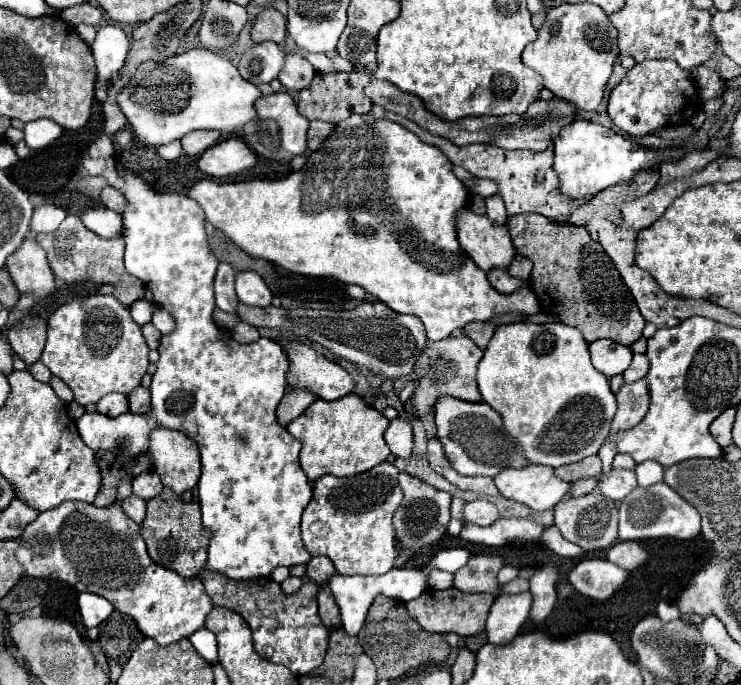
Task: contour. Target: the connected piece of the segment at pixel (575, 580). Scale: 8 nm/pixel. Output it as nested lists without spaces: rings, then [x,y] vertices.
[[[583,559],[569,573],[575,591],[595,601],[609,599],[625,581],[627,571],[607,559]]]

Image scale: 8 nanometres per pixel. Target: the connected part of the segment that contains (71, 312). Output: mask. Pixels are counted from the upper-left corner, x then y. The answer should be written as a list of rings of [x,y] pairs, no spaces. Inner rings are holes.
[[[87,295],[69,299],[51,315],[41,361],[73,391],[74,401],[85,407],[95,405],[107,393],[131,393],[139,387],[149,365],[147,353],[141,327],[131,319],[125,305],[113,295]]]

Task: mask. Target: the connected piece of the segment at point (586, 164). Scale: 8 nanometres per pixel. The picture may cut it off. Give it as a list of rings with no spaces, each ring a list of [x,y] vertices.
[[[577,119],[567,125],[559,137],[555,137],[555,171],[559,175],[559,189],[573,199],[587,199],[607,189],[609,185],[617,185],[621,181],[631,181],[635,171],[649,169],[659,165],[659,153],[655,149],[637,147],[633,141],[623,135],[607,129],[603,125]]]

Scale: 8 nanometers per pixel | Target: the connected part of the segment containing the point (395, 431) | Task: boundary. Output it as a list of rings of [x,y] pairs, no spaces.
[[[393,419],[389,429],[385,431],[385,441],[395,457],[403,457],[405,461],[411,457],[413,449],[413,433],[411,425],[405,419]]]

